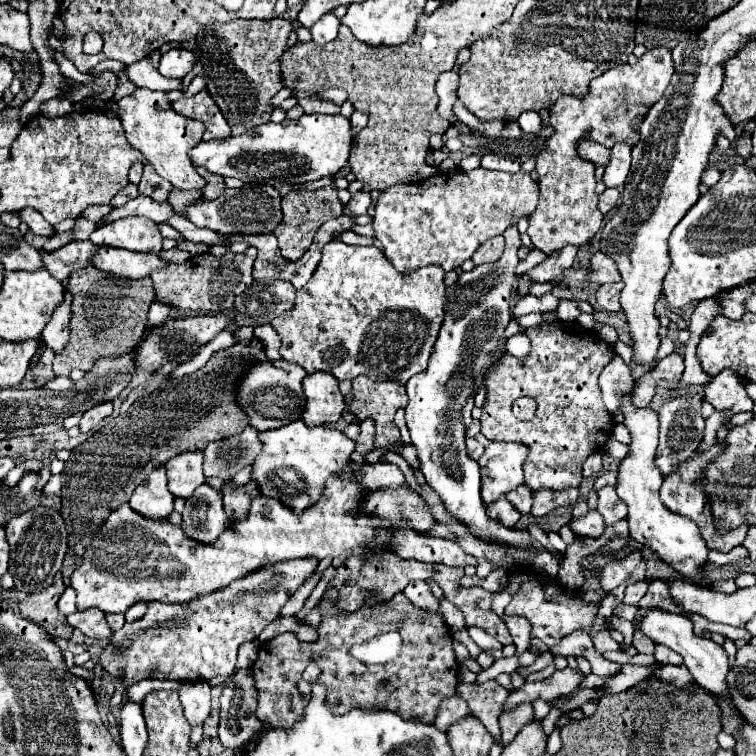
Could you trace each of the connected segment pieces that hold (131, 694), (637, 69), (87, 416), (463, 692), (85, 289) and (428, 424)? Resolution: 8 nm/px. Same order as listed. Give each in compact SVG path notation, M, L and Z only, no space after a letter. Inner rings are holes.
M146 678L146 680L140 680L140 682L134 682L132 686L126 688L126 696L132 700L132 702L142 702L144 696L152 690L162 690L162 688L168 688L168 690L180 690L182 682L178 680L158 680L158 678Z
M654 48L638 58L634 66L622 64L594 78L588 96L560 96L550 108L550 122L556 132L548 138L548 148L536 156L540 200L536 212L530 216L528 226L528 236L536 250L550 256L556 250L562 250L566 244L580 248L588 244L588 240L594 238L594 234L602 228L604 218L596 208L598 194L594 190L595 164L584 162L576 156L576 142L580 138L588 138L608 148L618 142L634 146L636 140L640 140L640 134L630 128L630 122L636 116L648 114L652 104L656 104L656 100L660 100L664 94L672 74L674 62L671 50Z
M108 402L108 404L100 404L100 406L96 406L96 408L88 410L88 412L84 412L82 418L80 418L80 424L78 424L80 432L88 432L88 430L92 430L102 418L106 418L106 416L110 416L110 414L112 414L112 402Z
M490 680L482 686L460 682L458 688L456 688L456 694L462 696L468 702L470 712L486 726L486 730L492 736L500 736L498 718L502 714L504 700L510 694L506 688L502 688L496 680Z
M92 266L72 272L66 288L72 294L72 318L70 318L70 342L64 352L54 358L56 376L68 376L70 370L86 370L100 356L118 356L120 352L132 352L144 336L146 316L154 300L152 280L130 280L100 272Z
M516 226L504 232L506 248L502 258L496 264L482 264L470 272L458 276L456 284L446 288L444 304L444 322L434 344L434 350L428 360L428 368L412 380L406 382L408 406L406 406L406 426L410 430L412 442L418 450L422 462L422 474L426 482L438 492L446 510L468 524L476 532L488 532L490 536L504 538L514 542L514 548L528 548L530 534L528 530L510 530L500 526L500 522L490 520L482 506L480 494L481 474L478 464L468 458L464 444L464 424L460 420L460 408L466 404L466 398L472 394L474 378L490 362L492 352L498 348L498 342L504 336L510 314L510 296L516 282L516 264L520 234Z

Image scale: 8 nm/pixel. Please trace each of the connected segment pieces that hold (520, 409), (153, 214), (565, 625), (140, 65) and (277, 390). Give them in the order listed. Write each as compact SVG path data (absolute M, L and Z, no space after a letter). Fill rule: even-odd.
M524 396L524 398L518 398L518 400L514 402L514 414L516 414L518 418L530 420L530 418L534 416L534 412L536 412L536 402L534 402L532 398Z
M138 196L134 200L128 200L124 206L120 208L112 208L110 214L102 216L102 224L120 220L120 218L128 218L128 216L146 216L154 222L164 222L168 220L168 212L172 212L170 202L156 202L148 196Z
M528 570L528 580L520 586L518 592L512 594L512 602L504 608L506 616L522 616L532 624L532 638L542 640L548 648L558 644L564 636L568 636L574 630L584 630L590 634L592 622L598 614L598 604L586 604L578 592L570 592L562 588L556 598L546 598L544 594L544 578L532 570Z
M150 58L138 60L130 66L124 66L124 74L128 76L130 82L134 82L136 86L144 86L148 90L180 90L182 88L182 80L176 78L164 78L160 76L160 72L152 66Z
M264 360L252 364L252 368L248 368L248 372L240 376L238 386L234 390L236 404L246 412L248 424L256 430L268 430L290 424L292 420L300 420L304 412L304 392L302 392L304 376L306 370L302 366L286 360Z

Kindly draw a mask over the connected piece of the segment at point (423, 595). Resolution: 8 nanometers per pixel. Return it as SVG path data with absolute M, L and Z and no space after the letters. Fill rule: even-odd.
M410 582L404 588L404 596L414 604L414 606L422 606L430 612L436 612L442 616L440 608L438 608L438 600L434 598L434 594L430 592L430 586L426 582Z

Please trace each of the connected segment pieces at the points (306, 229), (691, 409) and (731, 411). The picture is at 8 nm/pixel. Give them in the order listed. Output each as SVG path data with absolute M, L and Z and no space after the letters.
M328 184L324 188L318 188L318 190L312 190L312 192L302 192L302 190L292 190L288 192L284 198L282 198L282 222L278 224L280 228L274 230L278 242L280 242L280 250L282 250L282 256L290 262L296 262L304 256L304 252L310 248L312 244L312 238L316 234L316 230L332 220L332 218L338 218L344 214L344 204L340 202L338 194L336 194L336 184Z
M682 394L678 398L666 398L666 402L662 404L658 418L660 418L660 444L656 448L656 458L654 464L656 468L662 472L662 476L668 476L676 470L676 466L684 460L688 460L688 456L692 456L692 452L698 448L702 436L704 436L704 418L700 416L700 406L702 406L702 398L698 394Z
M722 372L720 376L714 376L712 382L704 386L704 400L710 402L716 412L728 412L722 424L728 424L738 412L752 412L754 406L744 390L742 378L734 372Z

